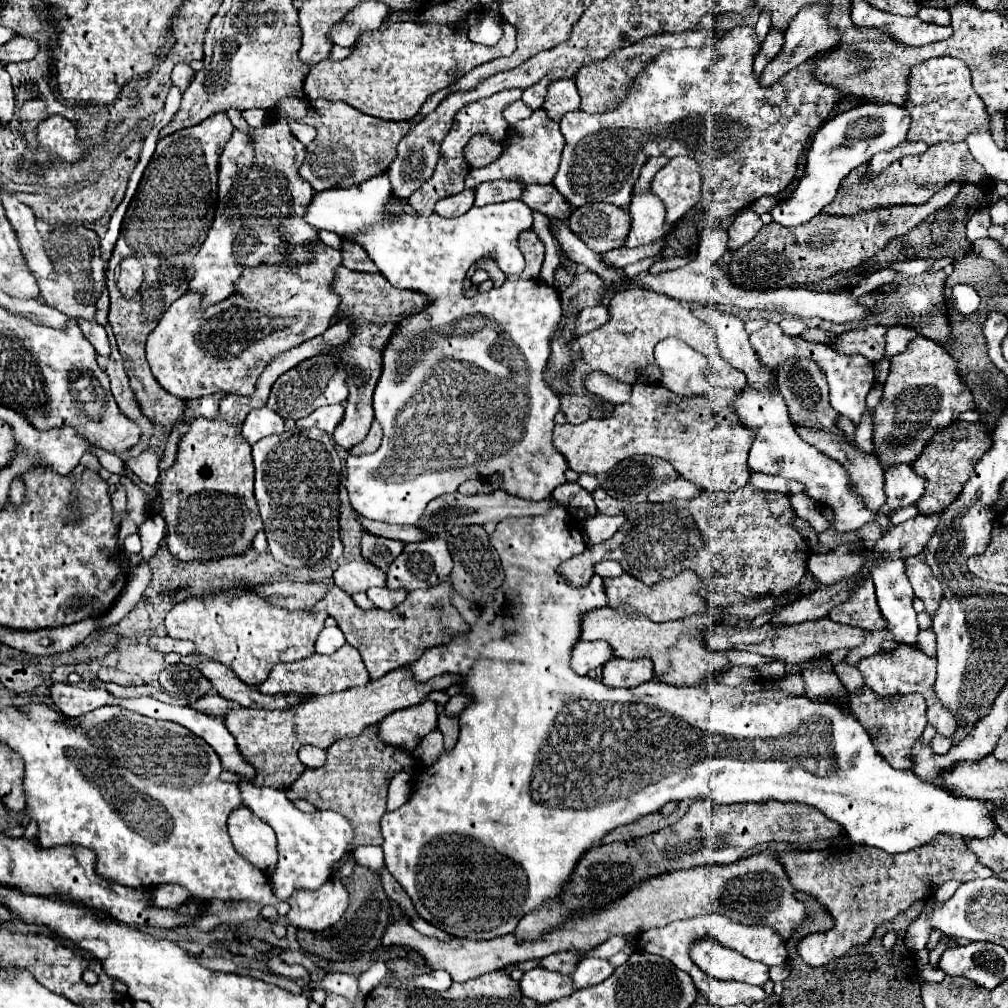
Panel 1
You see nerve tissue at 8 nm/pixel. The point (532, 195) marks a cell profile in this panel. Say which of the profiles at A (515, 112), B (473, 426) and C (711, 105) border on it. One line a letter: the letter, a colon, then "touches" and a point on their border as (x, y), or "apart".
A: apart
B: touches (526, 205)
C: touches (562, 196)

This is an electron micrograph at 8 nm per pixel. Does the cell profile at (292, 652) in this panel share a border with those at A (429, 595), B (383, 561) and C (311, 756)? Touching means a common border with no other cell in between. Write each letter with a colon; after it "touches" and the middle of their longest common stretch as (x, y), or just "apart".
A: touches (318, 611)
B: apart
C: apart

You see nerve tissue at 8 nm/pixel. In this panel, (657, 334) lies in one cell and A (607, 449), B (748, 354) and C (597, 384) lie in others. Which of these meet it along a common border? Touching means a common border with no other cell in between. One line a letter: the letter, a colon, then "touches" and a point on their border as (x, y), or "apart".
A: touches (724, 386)
B: touches (718, 346)
C: touches (604, 374)

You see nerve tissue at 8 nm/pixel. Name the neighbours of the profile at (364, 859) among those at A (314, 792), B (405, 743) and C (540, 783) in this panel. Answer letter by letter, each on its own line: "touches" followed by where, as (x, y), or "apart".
A: touches (367, 845)
B: apart
C: touches (384, 856)

